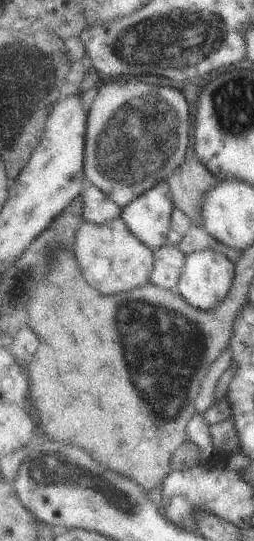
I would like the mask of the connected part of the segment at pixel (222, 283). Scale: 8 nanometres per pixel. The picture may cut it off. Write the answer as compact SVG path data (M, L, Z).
M205 249L187 256L186 269L181 277L178 292L194 307L212 311L227 301L234 287L234 279L236 279L235 260L220 250Z

